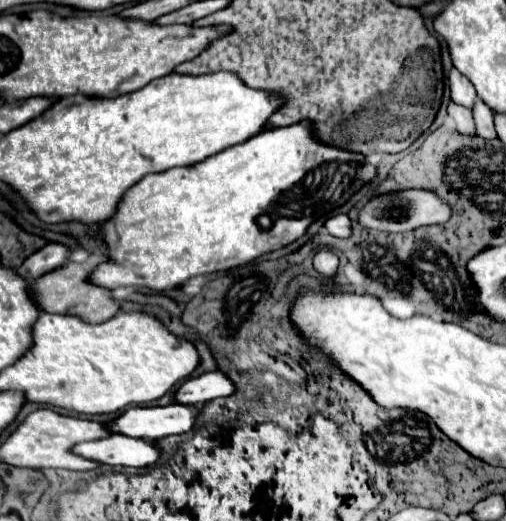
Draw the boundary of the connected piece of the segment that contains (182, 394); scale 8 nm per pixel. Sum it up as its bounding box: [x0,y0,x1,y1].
[174,370,236,406]

